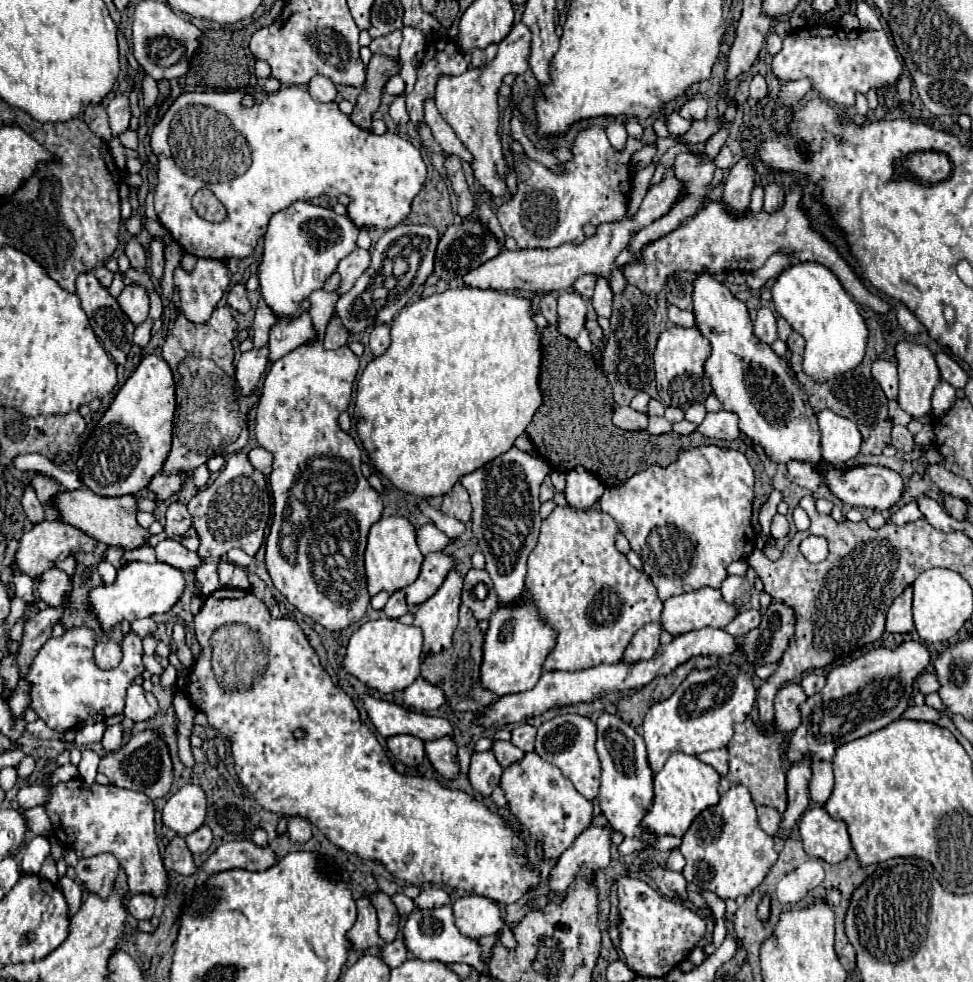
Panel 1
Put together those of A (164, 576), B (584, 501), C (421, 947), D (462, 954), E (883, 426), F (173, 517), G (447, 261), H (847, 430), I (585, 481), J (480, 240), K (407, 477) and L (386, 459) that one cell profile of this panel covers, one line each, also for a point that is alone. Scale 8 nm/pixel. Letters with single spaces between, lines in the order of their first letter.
A
B I
C D
E
F
G J
H
K L

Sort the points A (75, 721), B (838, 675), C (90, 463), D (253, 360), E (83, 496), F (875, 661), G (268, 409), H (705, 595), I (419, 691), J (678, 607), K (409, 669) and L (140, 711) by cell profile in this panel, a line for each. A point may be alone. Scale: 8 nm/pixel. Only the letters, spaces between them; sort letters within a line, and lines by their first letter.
A
B F
C
D
E
G
H J
I
K
L

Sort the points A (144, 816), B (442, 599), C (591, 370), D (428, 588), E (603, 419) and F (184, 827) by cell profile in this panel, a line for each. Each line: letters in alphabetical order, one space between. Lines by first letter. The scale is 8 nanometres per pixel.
A
B
C E
D
F

